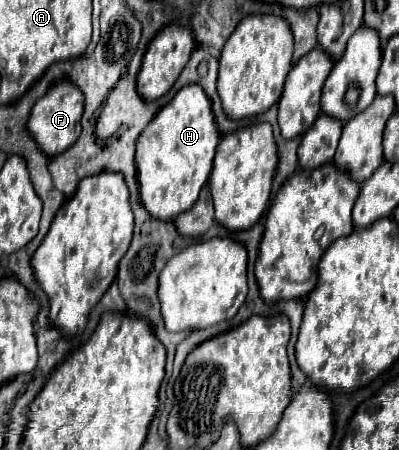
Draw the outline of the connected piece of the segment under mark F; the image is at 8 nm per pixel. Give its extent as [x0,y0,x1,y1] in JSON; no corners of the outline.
[27,81,83,157]

